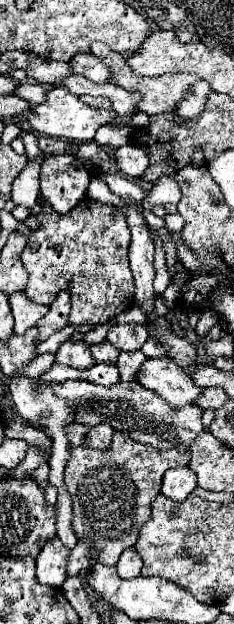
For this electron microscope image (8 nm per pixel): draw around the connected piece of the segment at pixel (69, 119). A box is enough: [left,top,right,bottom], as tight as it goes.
[27,87,117,141]

